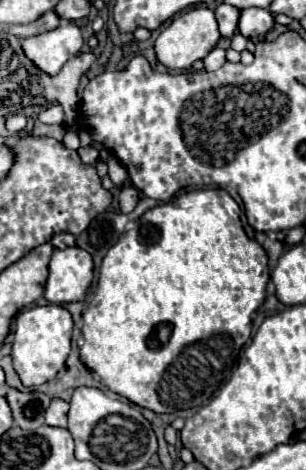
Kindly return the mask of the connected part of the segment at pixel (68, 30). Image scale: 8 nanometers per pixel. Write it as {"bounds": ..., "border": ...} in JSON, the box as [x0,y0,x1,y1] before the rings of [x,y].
{"bounds":[22,22,82,76],"border":[[[62,22],[58,28],[22,40],[24,54],[48,76],[56,76],[58,70],[80,52],[82,34],[74,22]]]}

